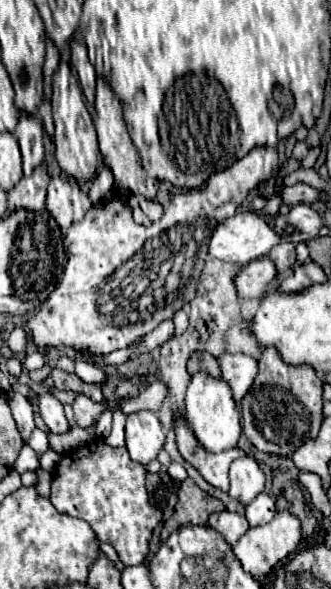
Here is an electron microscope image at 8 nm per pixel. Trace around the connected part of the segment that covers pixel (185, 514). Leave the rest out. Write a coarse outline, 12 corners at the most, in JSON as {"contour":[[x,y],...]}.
{"contour":[[190,477],[180,483],[174,519],[206,525],[226,509]]}

